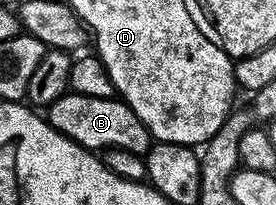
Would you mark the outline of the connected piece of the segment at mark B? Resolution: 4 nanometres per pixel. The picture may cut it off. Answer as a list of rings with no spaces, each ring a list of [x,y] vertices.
[[[68,92],[53,100],[51,106],[46,107],[45,117],[54,130],[69,136],[69,140],[81,144],[86,150],[92,152],[102,152],[109,148],[125,148],[125,152],[146,155],[153,145],[153,139],[145,124],[141,124],[133,108],[129,108],[126,102],[118,97],[81,96]]]

